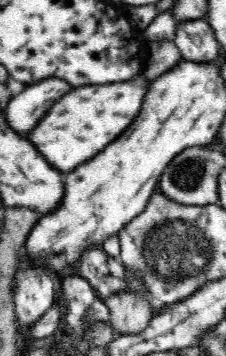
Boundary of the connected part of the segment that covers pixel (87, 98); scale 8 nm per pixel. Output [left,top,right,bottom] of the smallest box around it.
[29,75,149,172]

